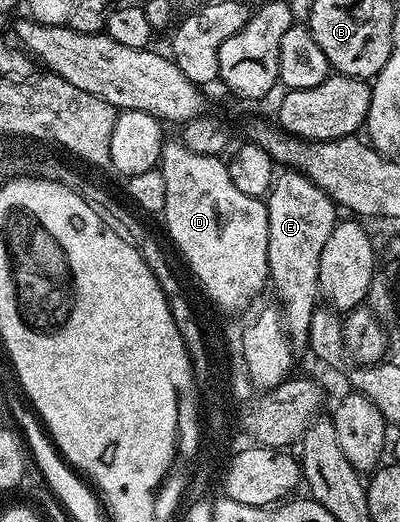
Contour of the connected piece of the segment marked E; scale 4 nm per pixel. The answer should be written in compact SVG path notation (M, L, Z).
M297 171L279 172L265 203L268 211L269 284L272 289L274 285L274 293L278 296L282 327L291 346L298 351L305 350L309 346L309 324L316 308L314 297L316 301L319 296L320 254L324 251L324 243L328 243L328 235L332 235L340 220L340 213L328 194Z

